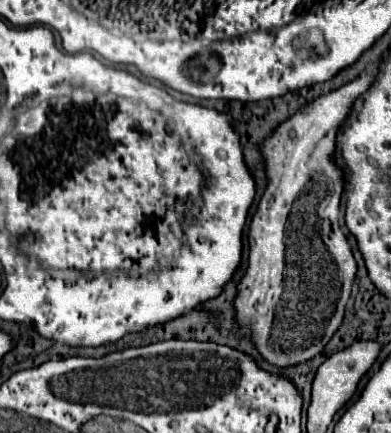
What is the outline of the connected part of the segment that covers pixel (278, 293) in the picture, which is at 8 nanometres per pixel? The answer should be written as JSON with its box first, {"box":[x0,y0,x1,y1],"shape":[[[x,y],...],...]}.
{"box":[236,73,372,367],"shape":[[[362,73],[358,79],[344,87],[318,97],[300,113],[284,121],[272,137],[262,145],[266,159],[268,187],[258,203],[258,211],[250,225],[250,257],[248,269],[238,285],[236,313],[238,323],[252,327],[252,341],[260,355],[278,367],[288,367],[312,359],[322,353],[332,333],[340,327],[344,307],[350,299],[352,281],[356,275],[356,261],[350,243],[340,229],[340,195],[342,195],[342,171],[330,161],[334,151],[334,137],[340,123],[346,119],[354,99],[368,89],[372,73]]]}

